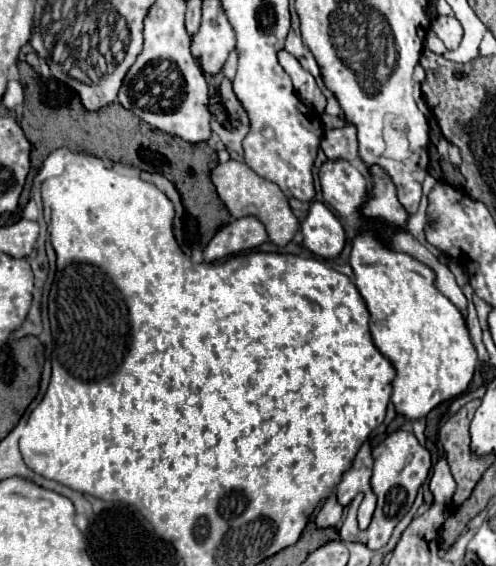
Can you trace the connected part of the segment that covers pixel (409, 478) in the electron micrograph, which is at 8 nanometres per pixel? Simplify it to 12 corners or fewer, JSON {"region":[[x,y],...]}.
{"region":[[397,430],[373,448],[377,510],[357,528],[357,494],[339,538],[377,550],[389,542],[431,470],[431,454]]}

